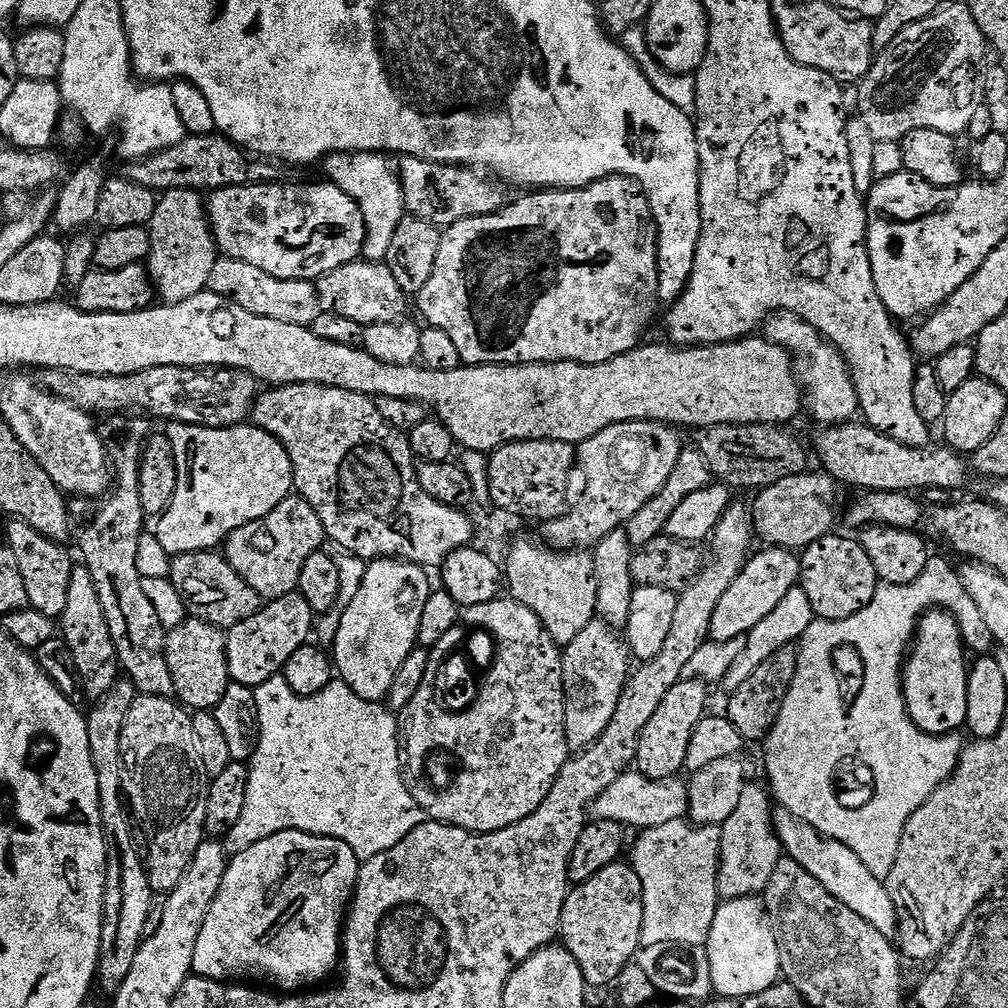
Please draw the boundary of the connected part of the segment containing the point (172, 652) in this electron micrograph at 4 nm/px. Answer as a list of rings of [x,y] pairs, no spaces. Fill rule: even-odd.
[[[184,618],[181,624],[176,624],[166,632],[166,666],[170,666],[170,678],[174,678],[175,699],[185,709],[197,712],[212,712],[222,702],[230,683],[230,666],[226,642],[228,637],[225,629],[214,626],[205,620]]]

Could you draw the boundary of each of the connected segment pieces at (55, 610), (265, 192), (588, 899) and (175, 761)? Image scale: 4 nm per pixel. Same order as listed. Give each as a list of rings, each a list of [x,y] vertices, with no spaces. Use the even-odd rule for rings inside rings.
[[[9,519],[8,540],[6,546],[14,550],[14,558],[18,558],[18,566],[22,569],[22,579],[26,581],[26,598],[28,607],[42,614],[59,618],[66,610],[66,597],[70,591],[70,574],[74,561],[68,557],[63,543],[46,538],[34,530],[25,520]]]
[[[327,182],[321,184],[243,184],[237,188],[220,188],[207,197],[208,225],[212,228],[212,237],[216,239],[216,247],[227,259],[238,262],[250,262],[250,266],[258,266],[258,270],[266,270],[274,278],[283,280],[310,280],[317,281],[320,277],[330,274],[330,270],[338,270],[338,266],[346,266],[350,262],[361,259],[364,255],[365,226],[362,222],[362,212],[358,206],[338,186]]]
[[[617,862],[569,891],[562,906],[558,936],[563,948],[574,954],[574,962],[582,966],[585,985],[589,989],[604,988],[615,985],[622,970],[637,959],[643,925],[642,881],[631,863]]]
[[[137,695],[134,706],[130,706],[130,714],[126,714],[126,726],[122,726],[122,762],[124,763],[124,794],[127,803],[130,805],[130,812],[133,817],[140,819],[140,824],[144,827],[144,832],[148,835],[148,852],[146,848],[146,867],[148,869],[148,881],[152,887],[153,893],[167,894],[172,892],[182,882],[182,874],[190,866],[198,846],[204,843],[206,833],[204,823],[206,822],[206,802],[210,794],[212,777],[208,775],[205,764],[202,763],[201,756],[198,755],[198,745],[194,739],[194,726],[192,725],[192,716],[175,699],[167,696],[142,696]]]

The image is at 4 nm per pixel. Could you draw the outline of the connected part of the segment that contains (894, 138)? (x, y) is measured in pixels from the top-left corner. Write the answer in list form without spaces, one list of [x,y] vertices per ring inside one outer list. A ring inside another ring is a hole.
[[[950,2],[945,8],[938,8],[930,18],[906,26],[902,34],[873,59],[872,68],[858,85],[860,93],[856,96],[856,108],[865,130],[873,136],[872,140],[897,143],[914,130],[938,130],[954,137],[967,133],[974,110],[982,106],[984,52],[984,35],[978,30],[978,22],[974,22],[967,3]]]

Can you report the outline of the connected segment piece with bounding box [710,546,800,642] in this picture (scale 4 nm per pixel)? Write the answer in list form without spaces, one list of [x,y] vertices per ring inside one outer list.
[[[771,546],[763,550],[765,552],[757,551],[749,559],[748,565],[738,574],[738,578],[734,578],[730,590],[726,590],[725,596],[718,601],[718,610],[714,610],[714,618],[710,622],[711,639],[730,642],[730,638],[747,637],[748,632],[754,630],[754,626],[758,626],[758,622],[762,622],[762,618],[766,618],[766,614],[770,614],[778,606],[778,602],[782,602],[782,598],[786,598],[786,594],[790,594],[790,590],[799,585],[800,556],[795,551]]]

